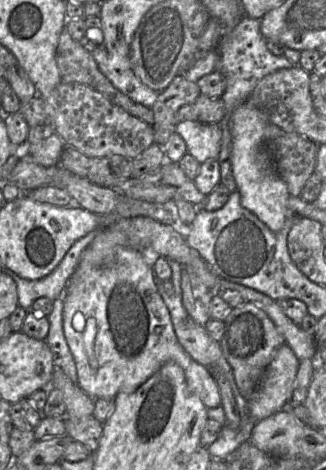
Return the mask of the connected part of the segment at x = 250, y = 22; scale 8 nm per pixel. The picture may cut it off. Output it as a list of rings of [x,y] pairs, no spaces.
[[[243,16],[233,30],[224,35],[211,52],[218,55],[214,71],[226,79],[226,88],[221,97],[229,113],[238,105],[249,101],[258,82],[266,75],[294,65],[284,56],[276,56],[267,48],[267,40],[260,31],[261,19]]]

